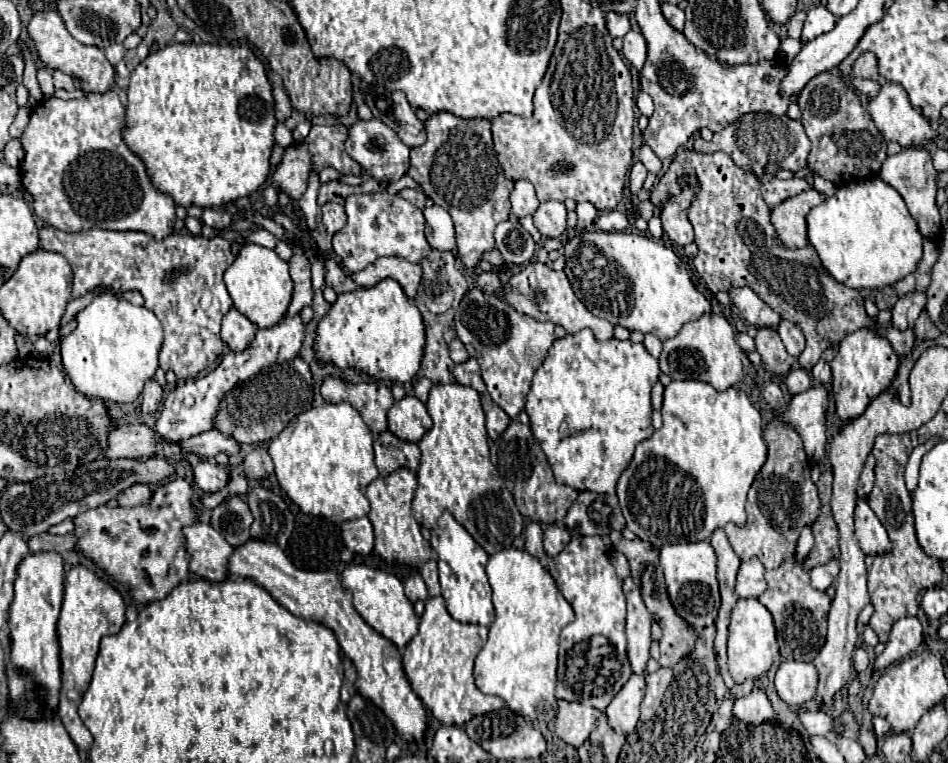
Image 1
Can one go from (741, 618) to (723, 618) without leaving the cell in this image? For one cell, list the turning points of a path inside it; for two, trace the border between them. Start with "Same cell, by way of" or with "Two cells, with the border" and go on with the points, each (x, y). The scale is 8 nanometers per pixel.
Two cells, with the border (734, 681), (733, 677), (729, 674), (728, 671), (728, 656), (726, 651), (729, 635), (730, 617), (733, 608), (736, 606), (738, 598)

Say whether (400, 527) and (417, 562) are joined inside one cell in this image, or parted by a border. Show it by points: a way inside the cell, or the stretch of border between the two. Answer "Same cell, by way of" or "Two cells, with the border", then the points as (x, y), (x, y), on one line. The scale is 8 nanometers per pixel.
Same cell, by way of (403, 540)

